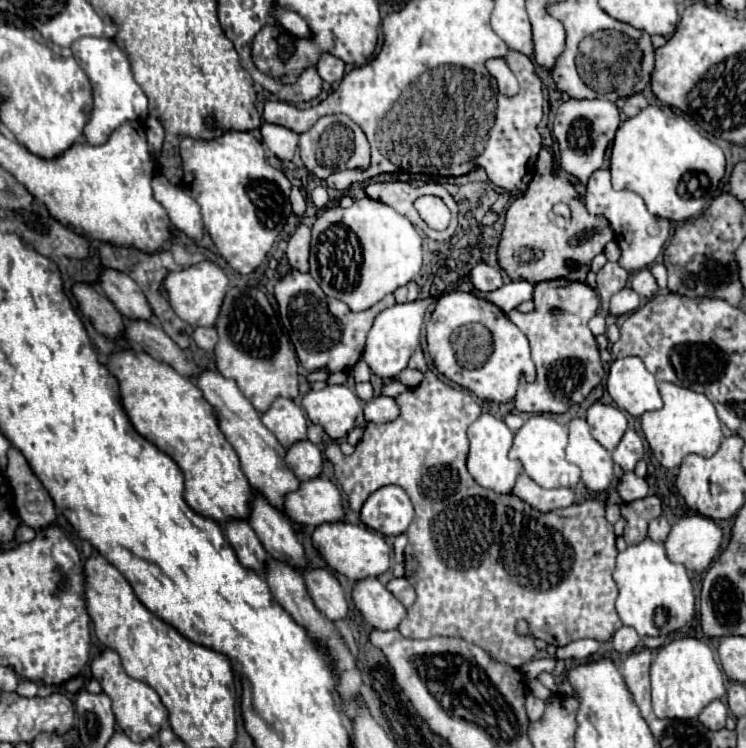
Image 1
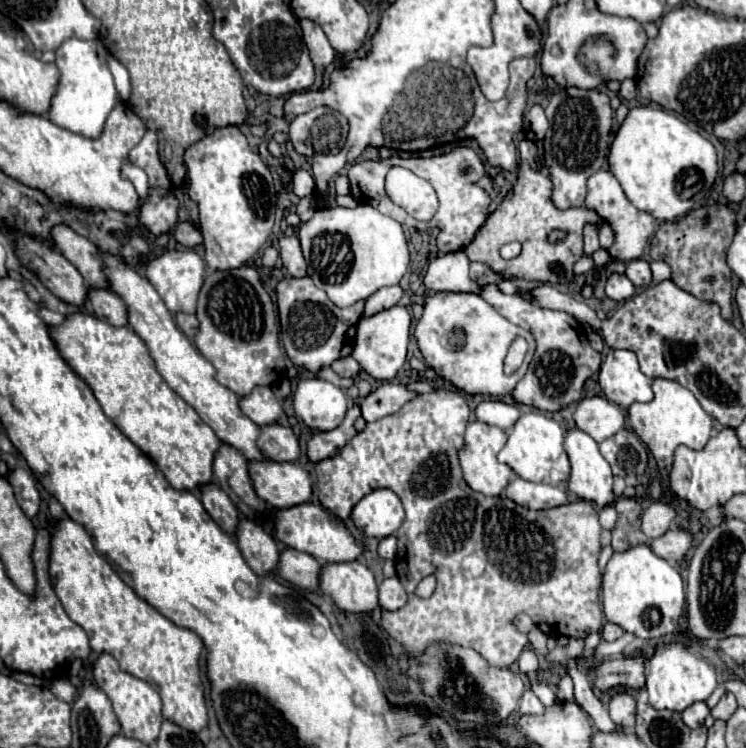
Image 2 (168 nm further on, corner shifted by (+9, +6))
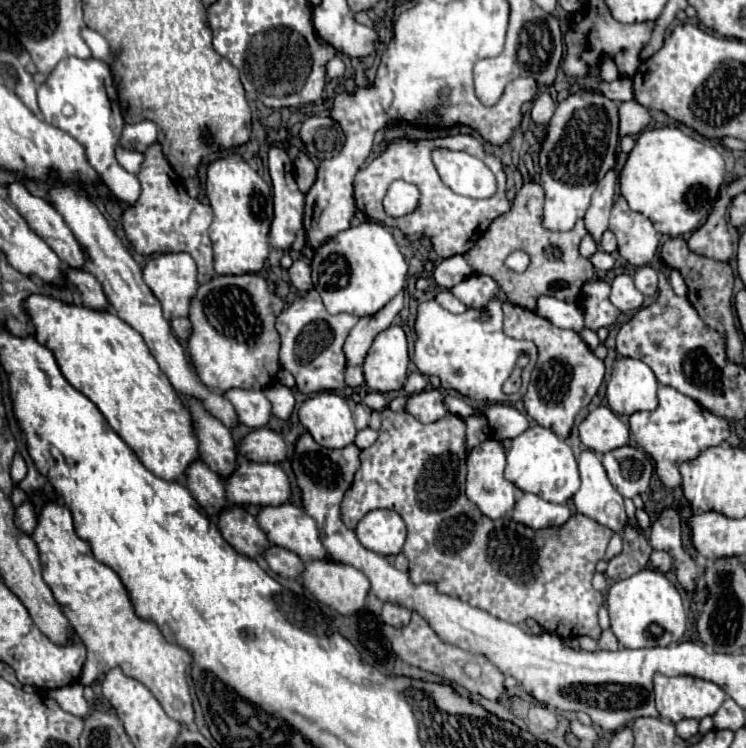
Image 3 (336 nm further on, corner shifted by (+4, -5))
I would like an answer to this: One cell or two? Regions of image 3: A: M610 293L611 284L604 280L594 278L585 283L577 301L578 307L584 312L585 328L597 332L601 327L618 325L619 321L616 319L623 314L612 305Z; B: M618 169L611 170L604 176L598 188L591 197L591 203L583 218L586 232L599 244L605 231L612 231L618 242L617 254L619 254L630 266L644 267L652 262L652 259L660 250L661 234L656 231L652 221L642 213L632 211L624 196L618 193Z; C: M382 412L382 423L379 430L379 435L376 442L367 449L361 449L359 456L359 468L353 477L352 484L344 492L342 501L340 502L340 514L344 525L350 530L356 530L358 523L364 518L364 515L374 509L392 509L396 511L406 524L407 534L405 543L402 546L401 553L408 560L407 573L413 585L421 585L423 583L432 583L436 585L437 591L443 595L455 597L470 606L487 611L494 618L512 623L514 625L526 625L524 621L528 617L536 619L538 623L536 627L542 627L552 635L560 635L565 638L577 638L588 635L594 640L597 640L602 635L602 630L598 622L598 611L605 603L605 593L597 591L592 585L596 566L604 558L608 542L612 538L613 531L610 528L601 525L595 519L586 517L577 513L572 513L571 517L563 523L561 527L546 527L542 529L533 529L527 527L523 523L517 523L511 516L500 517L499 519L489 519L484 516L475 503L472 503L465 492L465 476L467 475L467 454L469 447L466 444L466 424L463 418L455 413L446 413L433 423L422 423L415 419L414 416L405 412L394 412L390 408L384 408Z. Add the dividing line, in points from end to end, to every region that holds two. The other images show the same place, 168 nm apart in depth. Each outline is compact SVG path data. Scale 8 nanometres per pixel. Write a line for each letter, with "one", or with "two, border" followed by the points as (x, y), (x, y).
A: one
B: two, border (618, 193), (611, 206), (608, 220), (609, 230)
C: one

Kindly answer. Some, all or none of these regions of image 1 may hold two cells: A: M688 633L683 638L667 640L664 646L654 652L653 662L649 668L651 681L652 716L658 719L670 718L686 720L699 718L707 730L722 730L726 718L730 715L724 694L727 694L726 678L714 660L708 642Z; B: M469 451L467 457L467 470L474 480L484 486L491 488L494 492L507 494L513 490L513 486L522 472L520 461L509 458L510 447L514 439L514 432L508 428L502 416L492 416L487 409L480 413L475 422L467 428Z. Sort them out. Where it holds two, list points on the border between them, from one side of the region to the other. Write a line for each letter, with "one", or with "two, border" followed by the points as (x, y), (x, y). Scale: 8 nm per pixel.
A: two, border (723, 699), (713, 699), (699, 713), (698, 717)
B: one

